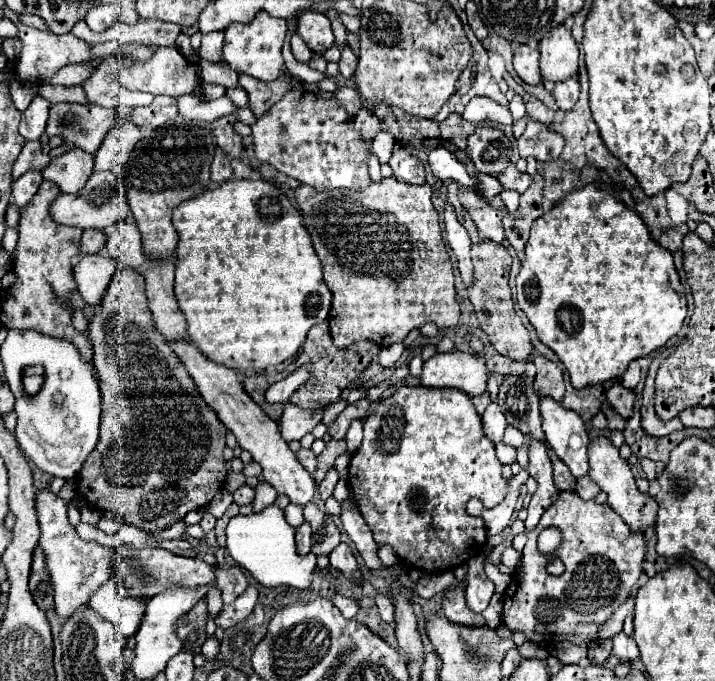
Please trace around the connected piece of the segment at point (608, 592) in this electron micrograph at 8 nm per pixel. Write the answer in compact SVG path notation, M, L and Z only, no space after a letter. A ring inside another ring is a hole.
M560 492L558 500L544 512L538 526L528 532L528 542L522 550L524 568L504 592L502 622L510 630L524 632L526 638L536 644L552 642L552 640L568 640L572 644L592 644L598 640L600 626L616 612L618 606L622 606L628 600L628 596L636 588L644 572L642 570L644 552L646 548L644 548L642 532L632 532L608 504L596 504L594 500L582 500L576 492ZM548 526L560 528L564 536L564 544L554 552L554 558L560 558L566 568L562 576L548 574L546 566L550 562L550 556L540 554L536 548L538 534Z

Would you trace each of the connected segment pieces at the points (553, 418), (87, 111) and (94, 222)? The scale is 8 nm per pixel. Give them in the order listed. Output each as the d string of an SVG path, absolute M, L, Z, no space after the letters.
M540 396L540 414L546 442L560 456L576 478L588 474L588 432L582 418L548 396Z
M54 104L50 106L50 116L58 116L52 120L54 124L54 134L56 134L56 124L60 124L64 118L74 116L78 118L78 130L66 138L66 144L72 144L76 148L82 148L88 154L94 154L98 146L102 144L106 132L116 124L116 108L102 108L94 104Z
M94 172L86 186L76 192L76 194L62 194L52 202L52 218L58 224L68 224L68 226L78 226L82 230L86 228L100 228L106 230L112 224L118 224L120 220L130 216L130 206L124 196L124 192L118 188L116 176L112 172Z

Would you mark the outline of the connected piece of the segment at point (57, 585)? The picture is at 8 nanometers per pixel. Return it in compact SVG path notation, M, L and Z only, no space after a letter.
M40 488L36 494L36 510L38 510L38 524L40 524L40 548L46 556L46 570L50 574L54 586L54 610L62 618L68 618L74 610L82 608L90 594L106 582L116 564L116 550L102 546L98 542L82 540L76 528L68 522L68 504L52 494L48 488Z

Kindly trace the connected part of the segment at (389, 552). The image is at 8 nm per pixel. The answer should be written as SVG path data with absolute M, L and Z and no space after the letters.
M378 546L378 558L382 560L384 566L392 566L392 564L398 562L396 552L392 548L388 548L388 546Z

